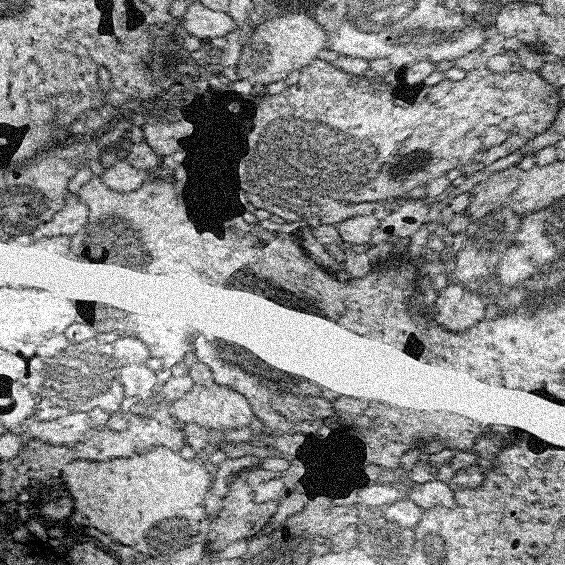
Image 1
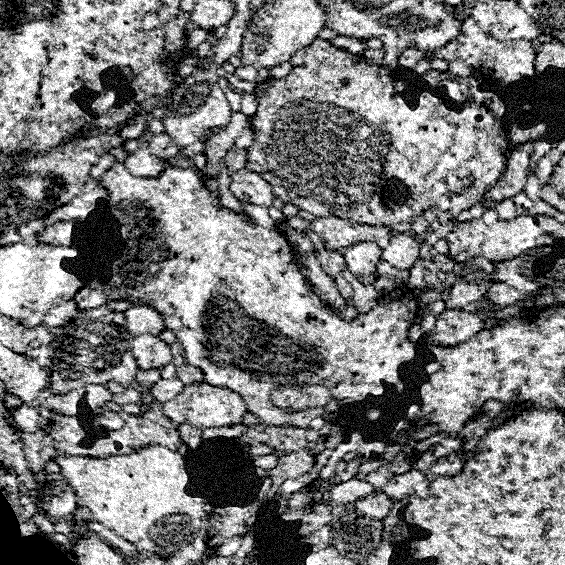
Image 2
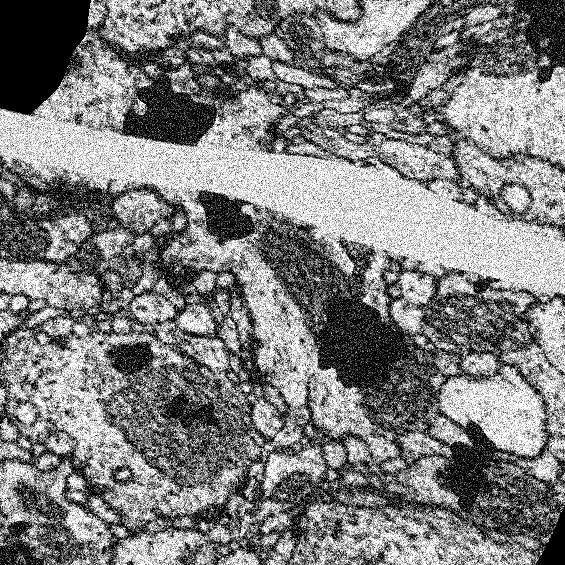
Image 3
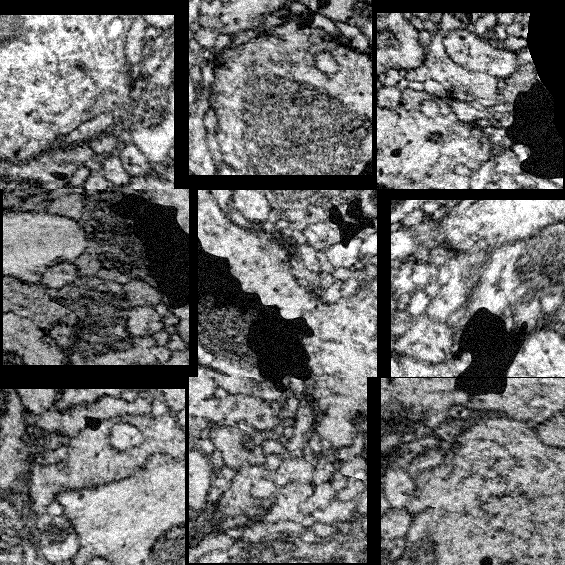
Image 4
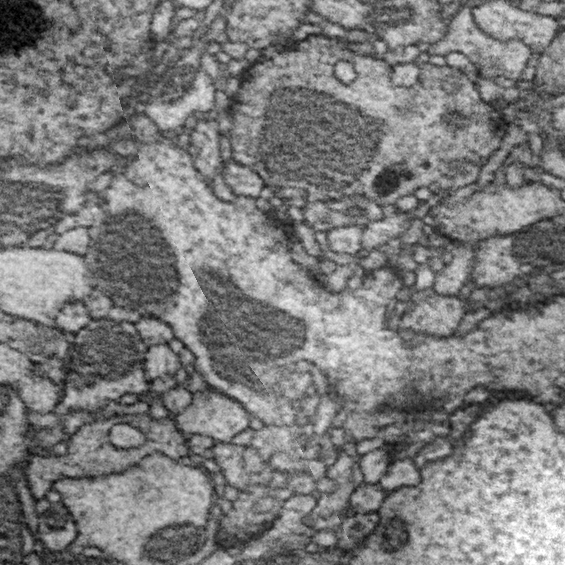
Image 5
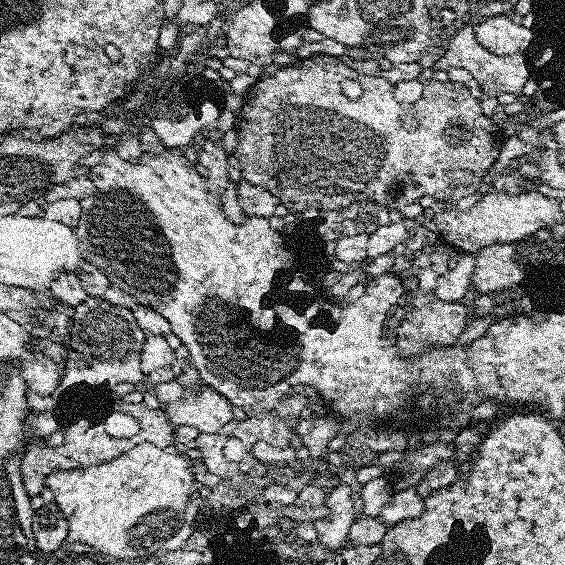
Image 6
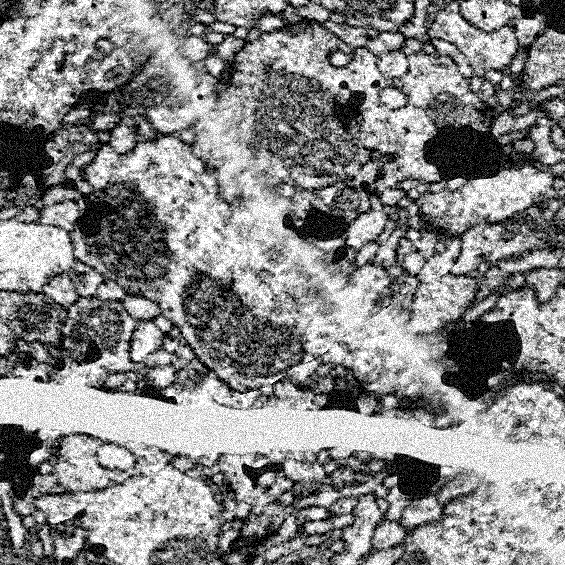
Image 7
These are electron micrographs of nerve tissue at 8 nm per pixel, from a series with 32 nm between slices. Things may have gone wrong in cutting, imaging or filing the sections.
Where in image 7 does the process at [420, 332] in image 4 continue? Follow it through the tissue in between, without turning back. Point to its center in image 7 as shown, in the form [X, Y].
[440, 299]

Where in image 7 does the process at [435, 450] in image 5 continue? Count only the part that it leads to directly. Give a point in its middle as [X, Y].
[466, 482]

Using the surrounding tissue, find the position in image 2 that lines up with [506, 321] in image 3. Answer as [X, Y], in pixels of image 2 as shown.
[60, 361]

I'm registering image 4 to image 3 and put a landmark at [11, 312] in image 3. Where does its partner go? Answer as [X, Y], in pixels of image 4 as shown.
[505, 176]

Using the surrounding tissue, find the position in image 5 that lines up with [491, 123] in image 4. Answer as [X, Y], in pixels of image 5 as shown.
[514, 104]

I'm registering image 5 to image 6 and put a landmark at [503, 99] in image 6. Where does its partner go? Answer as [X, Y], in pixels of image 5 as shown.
[502, 85]

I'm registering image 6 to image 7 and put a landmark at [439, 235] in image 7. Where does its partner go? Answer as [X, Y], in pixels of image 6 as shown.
[452, 251]

